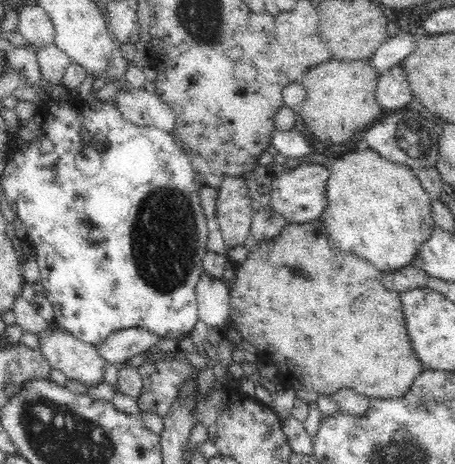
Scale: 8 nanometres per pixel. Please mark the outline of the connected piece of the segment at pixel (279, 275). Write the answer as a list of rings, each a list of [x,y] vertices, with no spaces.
[[[321,218],[309,223],[287,223],[271,241],[259,241],[254,250],[250,252],[248,260],[238,264],[234,271],[234,279],[228,284],[230,313],[227,323],[232,322],[232,328],[240,332],[242,340],[247,340],[253,346],[257,346],[257,349],[271,350],[273,348],[273,350],[281,352],[281,354],[265,354],[265,358],[269,358],[269,362],[285,364],[289,368],[289,378],[293,376],[293,380],[287,380],[287,384],[293,386],[293,390],[300,400],[308,403],[316,402],[322,395],[333,395],[343,388],[351,388],[358,394],[367,396],[370,400],[393,400],[393,398],[405,396],[409,392],[411,384],[414,383],[415,377],[424,371],[413,350],[406,322],[403,320],[404,312],[399,292],[387,290],[387,287],[380,281],[383,272],[375,268],[375,265],[358,258],[353,253],[342,252],[328,234],[325,222]]]

